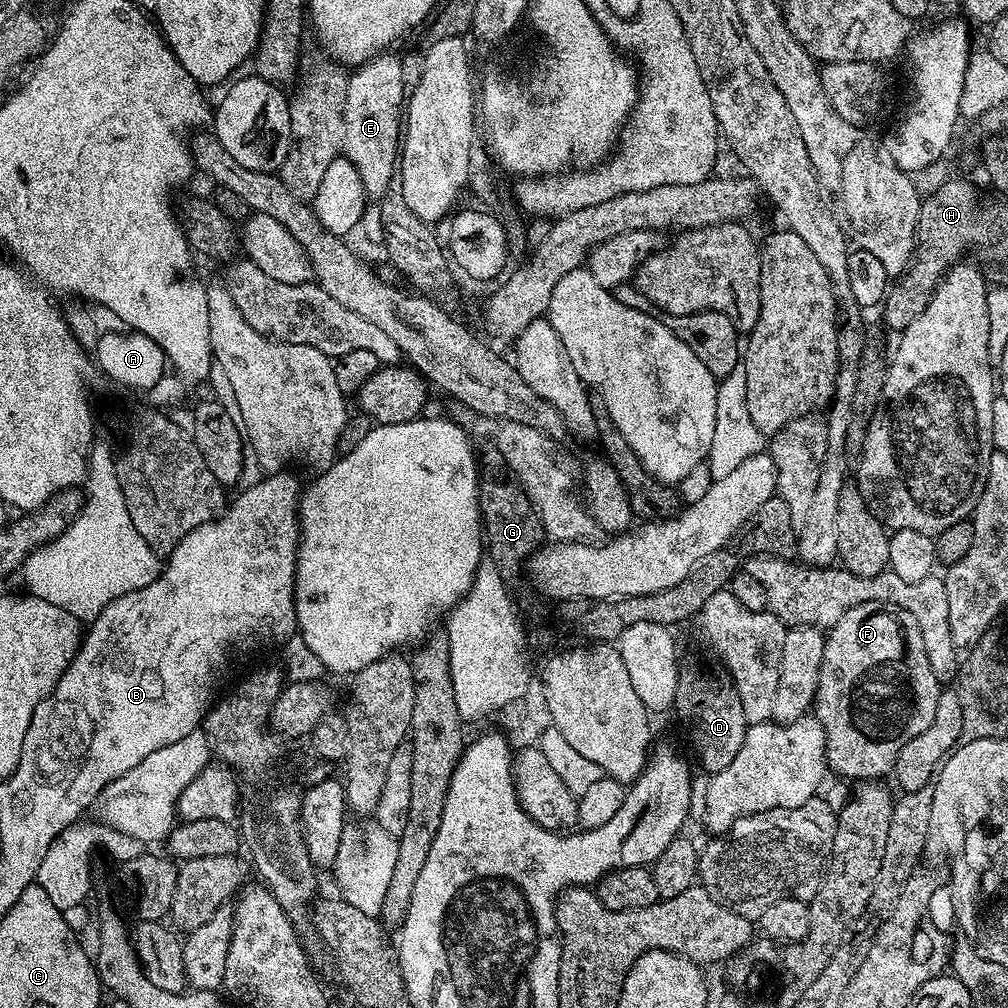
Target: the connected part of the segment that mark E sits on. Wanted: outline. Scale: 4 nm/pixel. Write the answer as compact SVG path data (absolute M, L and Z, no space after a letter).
M391 51L380 53L368 63L359 65L348 78L342 154L354 162L354 170L358 170L358 178L362 178L368 198L387 197L398 176L402 121L406 116L406 85L400 56L392 55Z

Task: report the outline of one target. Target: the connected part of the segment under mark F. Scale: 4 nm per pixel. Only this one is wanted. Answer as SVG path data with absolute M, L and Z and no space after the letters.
M862 602L858 606L846 610L846 614L842 614L842 618L838 618L838 622L827 629L824 637L822 670L818 674L818 690L814 705L814 715L820 725L824 727L826 734L829 769L833 773L837 772L837 777L848 782L879 781L887 772L889 775L896 767L896 759L902 746L906 746L906 742L910 742L910 738L918 738L918 734L922 734L922 730L926 730L926 726L930 726L930 721L934 719L934 710L938 707L941 691L942 681L934 674L934 670L930 666L930 658L926 658L926 642L922 642L922 630L918 630L918 618L914 618L914 614L910 610L886 602Z

